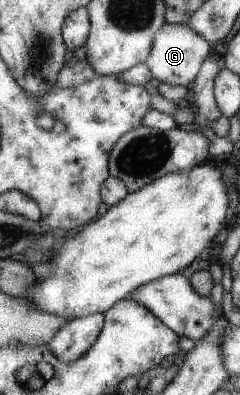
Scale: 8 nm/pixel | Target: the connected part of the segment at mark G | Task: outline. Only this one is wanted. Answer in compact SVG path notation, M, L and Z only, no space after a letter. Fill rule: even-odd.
M168 24L155 30L151 42L151 49L144 61L153 78L167 85L181 85L186 87L195 81L204 59L211 51L211 45L201 34L198 34L189 24Z

